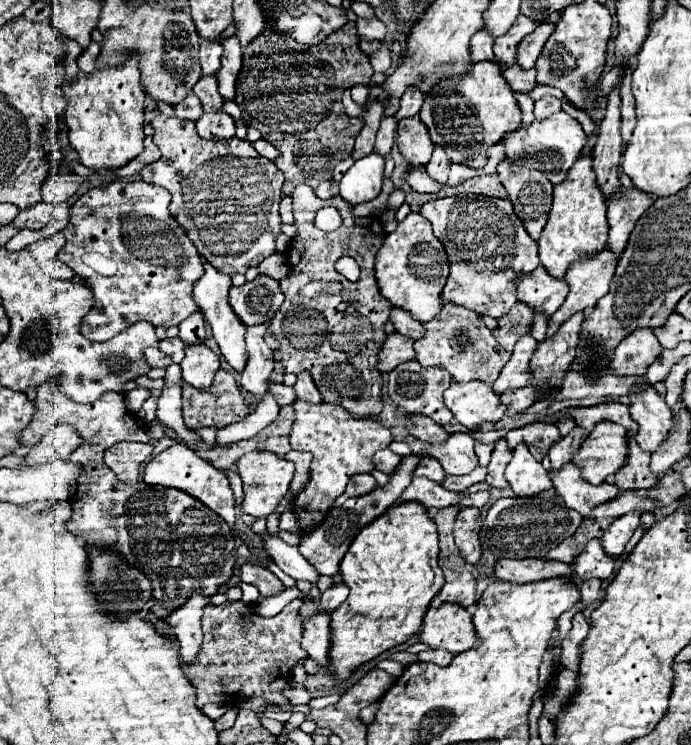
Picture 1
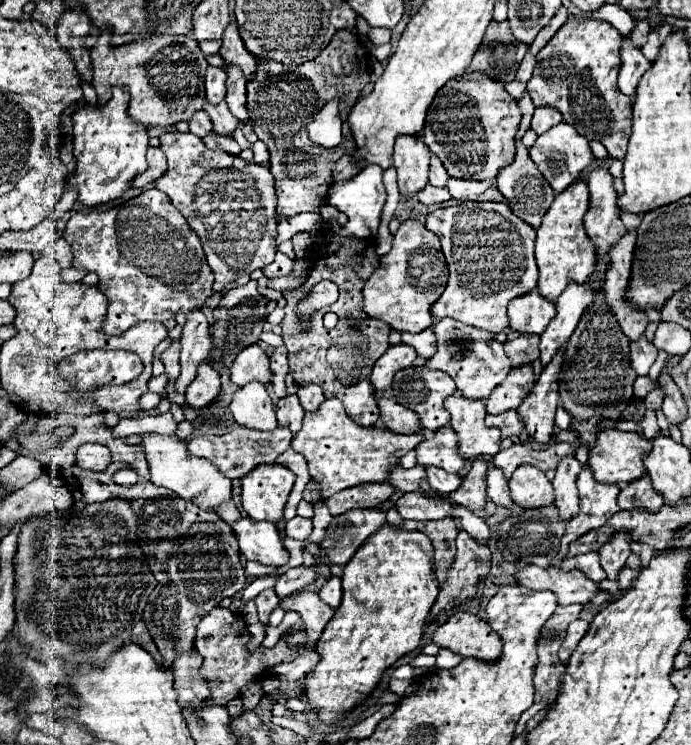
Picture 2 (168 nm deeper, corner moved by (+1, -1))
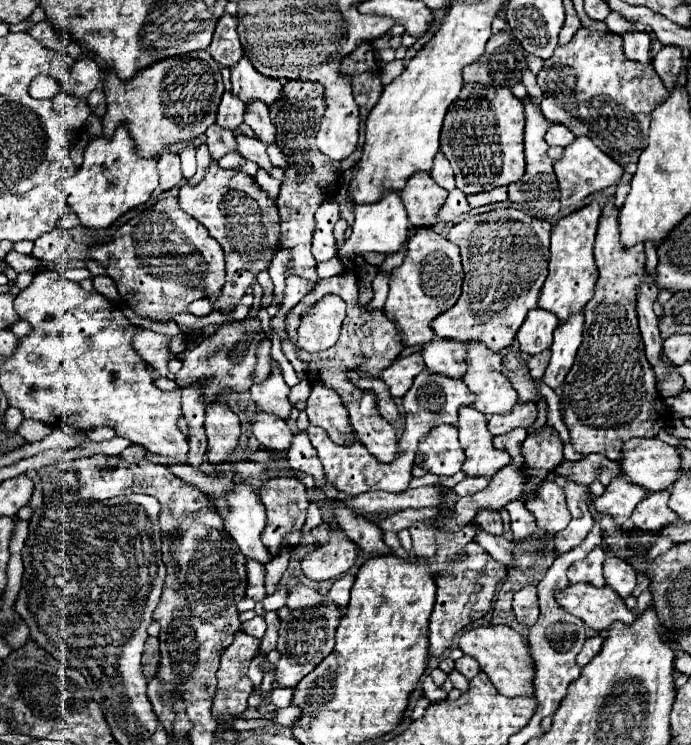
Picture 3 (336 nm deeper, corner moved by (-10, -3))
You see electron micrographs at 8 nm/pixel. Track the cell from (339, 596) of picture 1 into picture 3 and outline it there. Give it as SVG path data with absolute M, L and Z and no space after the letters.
M344 574L342 578L338 578L332 586L332 590L328 592L328 598L334 600L342 610L348 606L348 600L350 600L350 588L354 584L354 576L352 574Z

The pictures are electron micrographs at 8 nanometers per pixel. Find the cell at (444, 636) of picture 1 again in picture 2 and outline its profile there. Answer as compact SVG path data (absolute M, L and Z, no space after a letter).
M455 612L437 626L433 632L433 642L461 656L471 656L479 660L493 662L501 652L501 638L489 630L487 622L469 612Z

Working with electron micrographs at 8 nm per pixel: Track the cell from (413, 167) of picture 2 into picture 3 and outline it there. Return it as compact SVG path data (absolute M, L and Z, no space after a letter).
M418 172L400 192L400 198L406 206L408 220L414 228L432 228L438 224L436 216L446 202L448 192L440 188L430 174Z

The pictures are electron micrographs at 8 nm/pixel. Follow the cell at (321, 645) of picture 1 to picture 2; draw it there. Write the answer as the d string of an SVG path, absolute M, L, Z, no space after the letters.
M301 590L289 598L285 598L281 602L281 608L283 610L295 610L301 614L303 622L305 622L305 632L307 632L307 642L305 646L309 650L315 648L317 640L321 638L327 622L333 618L335 610L325 604L317 592L311 592L311 590Z

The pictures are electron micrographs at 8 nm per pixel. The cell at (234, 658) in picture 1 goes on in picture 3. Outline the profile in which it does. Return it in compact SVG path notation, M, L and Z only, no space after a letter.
M238 632L232 646L224 650L220 668L216 672L218 688L212 706L214 716L240 714L246 710L246 700L252 694L252 682L246 672L250 660L258 652L258 646L260 646L258 638L248 636L246 632Z

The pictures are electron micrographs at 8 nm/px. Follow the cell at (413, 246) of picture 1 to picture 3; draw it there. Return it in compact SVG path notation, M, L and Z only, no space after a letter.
M430 228L416 230L416 234L406 244L404 264L394 268L390 274L390 294L384 308L384 316L396 324L404 346L426 344L434 340L430 324L436 316L444 314L456 304L462 292L462 278L464 272L456 244Z

